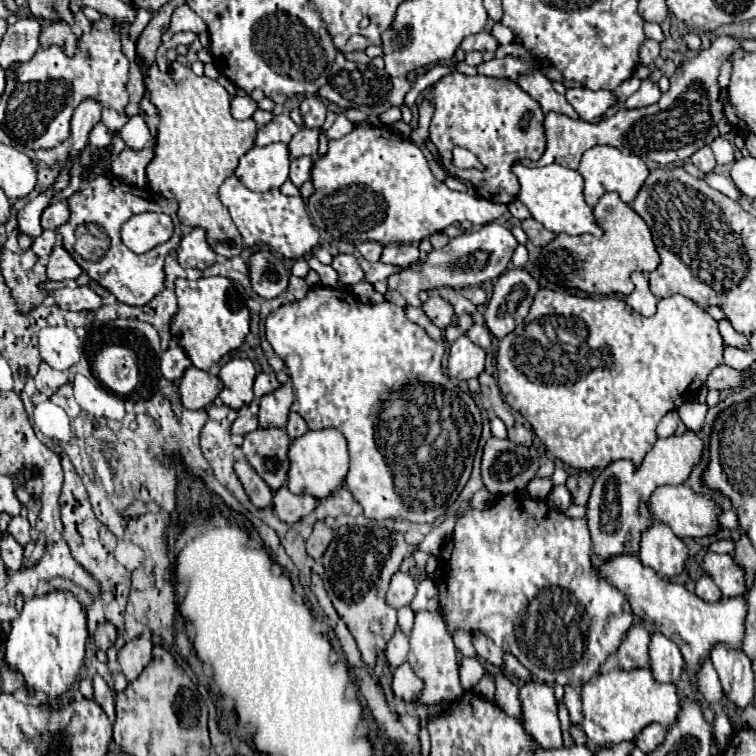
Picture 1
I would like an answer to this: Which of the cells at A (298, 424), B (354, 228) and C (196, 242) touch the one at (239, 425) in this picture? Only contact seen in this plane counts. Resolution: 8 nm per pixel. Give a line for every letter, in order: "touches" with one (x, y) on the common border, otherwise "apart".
A: apart
B: apart
C: apart

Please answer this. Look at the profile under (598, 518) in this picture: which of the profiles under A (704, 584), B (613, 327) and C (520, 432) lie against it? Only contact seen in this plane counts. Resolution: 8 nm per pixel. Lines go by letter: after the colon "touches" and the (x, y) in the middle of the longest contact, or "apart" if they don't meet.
A: apart
B: touches (630, 460)
C: apart

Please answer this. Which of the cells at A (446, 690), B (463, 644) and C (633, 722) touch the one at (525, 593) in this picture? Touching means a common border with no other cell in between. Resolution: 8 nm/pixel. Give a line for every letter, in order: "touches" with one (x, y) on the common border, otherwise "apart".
A: touches (445, 621)
B: touches (462, 628)
C: touches (589, 681)

